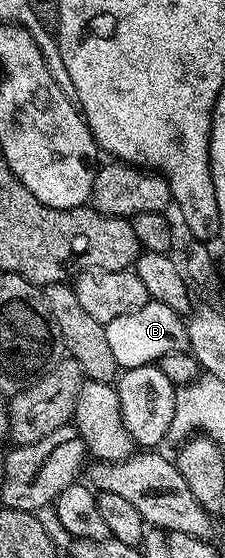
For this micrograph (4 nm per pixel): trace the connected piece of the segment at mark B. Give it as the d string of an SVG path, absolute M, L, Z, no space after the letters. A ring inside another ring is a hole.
M150 299L149 303L131 314L119 314L119 318L111 318L111 322L104 326L111 354L115 354L115 362L121 370L157 364L167 354L183 352L189 347L189 335L182 313L155 299Z

